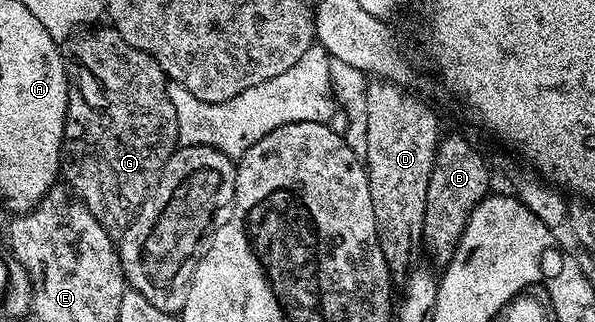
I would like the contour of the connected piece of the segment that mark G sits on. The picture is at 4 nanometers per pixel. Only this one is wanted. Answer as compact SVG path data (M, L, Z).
M91 28L86 32L76 33L67 39L65 43L65 61L67 63L67 111L65 112L65 128L63 129L63 152L61 155L61 174L65 179L66 185L70 187L76 198L83 202L89 208L89 212L93 212L93 216L97 216L97 220L107 233L112 236L122 235L128 224L134 220L135 215L139 213L140 208L145 204L145 200L151 195L152 190L159 184L159 178L163 174L165 164L169 160L169 156L174 154L179 146L179 133L177 132L177 112L173 112L173 104L169 100L169 92L167 91L168 77L164 74L163 69L157 64L157 60L153 60L145 52L141 52L137 48L133 48L133 44L129 44L120 36L113 28L107 30L95 30L99 28Z

